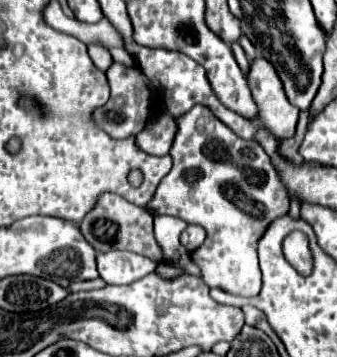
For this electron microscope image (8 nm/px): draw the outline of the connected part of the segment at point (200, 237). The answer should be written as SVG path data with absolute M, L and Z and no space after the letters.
M190 227L190 239L186 239L184 247L192 253L194 249L198 249L202 245L204 239L206 239L206 231L202 227Z

